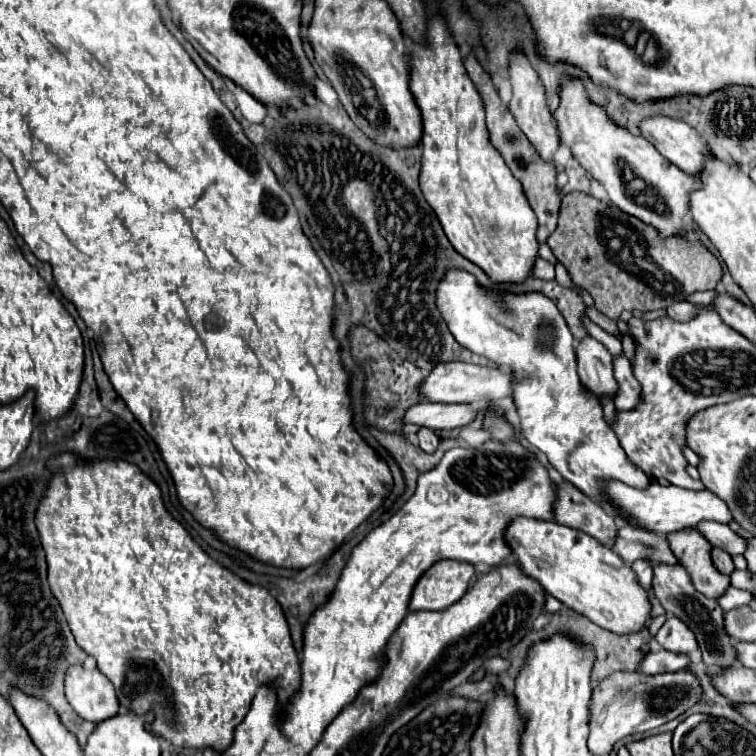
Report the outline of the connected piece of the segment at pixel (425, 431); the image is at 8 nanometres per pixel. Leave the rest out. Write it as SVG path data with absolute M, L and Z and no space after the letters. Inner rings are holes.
M422 427L418 431L418 439L420 439L422 451L426 451L426 453L434 453L436 451L436 447L438 447L438 435L436 435L436 431L432 431L428 427Z

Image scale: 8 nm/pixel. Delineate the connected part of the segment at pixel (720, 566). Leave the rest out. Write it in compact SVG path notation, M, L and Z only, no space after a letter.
M714 547L714 549L712 549L712 563L714 563L714 565L716 565L716 569L718 569L720 573L724 573L724 575L730 575L730 573L734 571L732 557L730 557L726 551L718 549L718 547Z

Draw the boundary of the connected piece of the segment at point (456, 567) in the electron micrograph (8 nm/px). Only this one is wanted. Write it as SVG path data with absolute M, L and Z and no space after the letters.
M460 561L434 563L416 583L410 599L410 611L438 611L448 609L468 589L468 581L474 577L474 565Z

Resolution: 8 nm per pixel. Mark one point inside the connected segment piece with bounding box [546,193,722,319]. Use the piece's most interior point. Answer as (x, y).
(624, 264)

